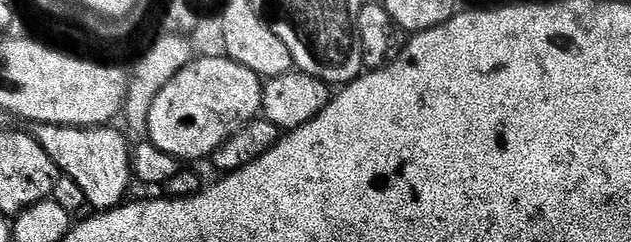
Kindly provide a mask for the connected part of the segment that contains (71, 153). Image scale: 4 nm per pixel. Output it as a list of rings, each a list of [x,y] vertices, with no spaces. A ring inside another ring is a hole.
[[[40,122],[29,127],[29,134],[34,137],[52,156],[59,171],[65,177],[76,180],[80,188],[84,188],[86,205],[91,211],[105,212],[116,206],[123,205],[127,197],[126,189],[132,183],[132,146],[126,143],[126,138],[118,130],[110,130],[109,125],[92,126],[53,126]]]

